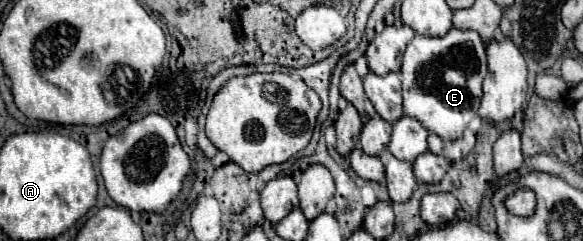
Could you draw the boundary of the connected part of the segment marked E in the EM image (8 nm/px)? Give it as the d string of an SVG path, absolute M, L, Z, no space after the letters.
M452 27L444 37L414 35L402 57L404 115L418 119L430 133L442 139L458 139L478 115L482 79L488 73L484 41L470 29Z

